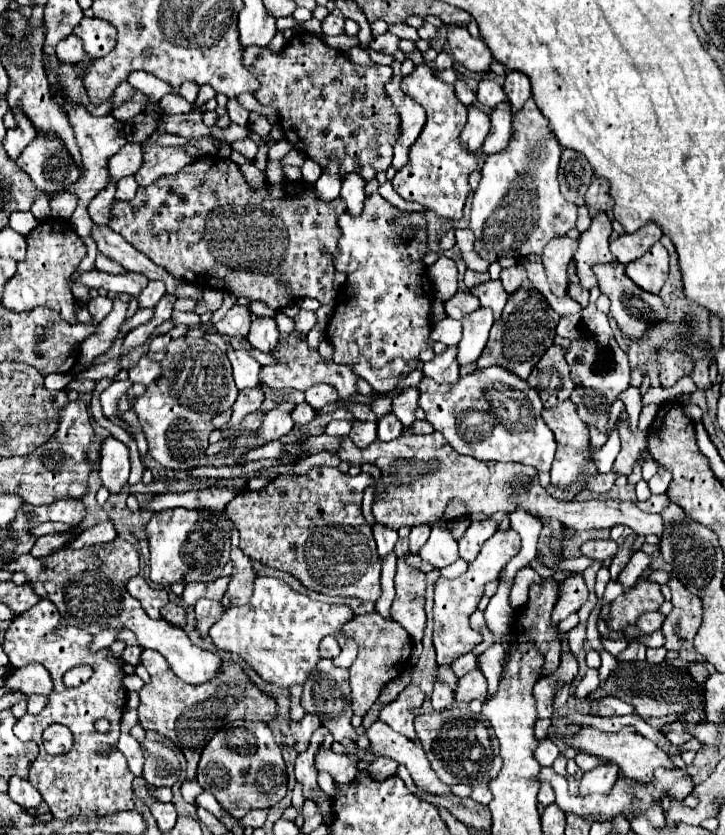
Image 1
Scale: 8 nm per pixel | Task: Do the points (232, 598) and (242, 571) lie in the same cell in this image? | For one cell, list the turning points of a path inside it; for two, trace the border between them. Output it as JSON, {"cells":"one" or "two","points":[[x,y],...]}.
{"cells":"one","points":[[242,586]]}

